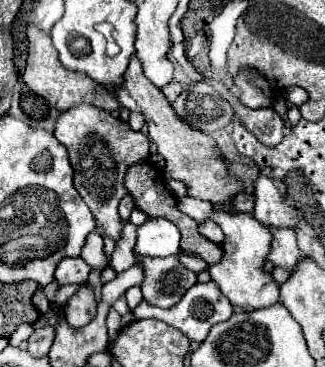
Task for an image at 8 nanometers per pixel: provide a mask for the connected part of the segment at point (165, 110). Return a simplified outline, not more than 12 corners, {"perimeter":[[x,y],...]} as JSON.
{"perimeter":[[131,59],[121,107],[145,117],[189,197],[227,203],[241,191],[213,137],[175,113]]}

